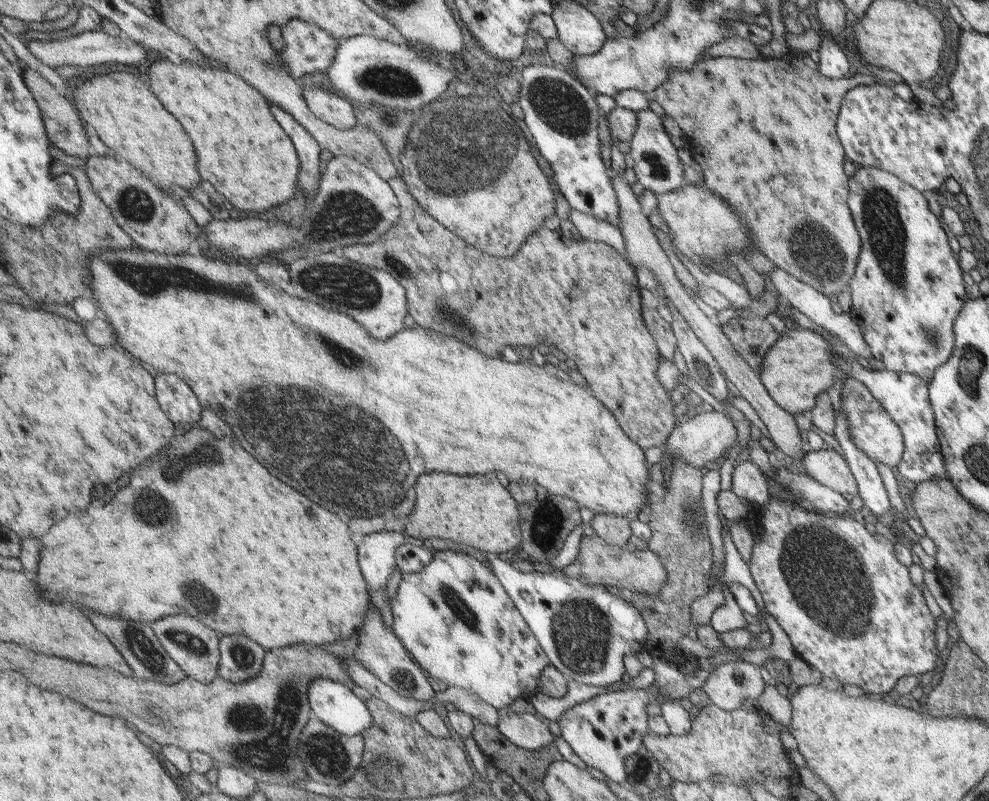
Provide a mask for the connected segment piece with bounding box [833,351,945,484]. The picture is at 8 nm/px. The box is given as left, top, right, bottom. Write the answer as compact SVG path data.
M833 351L834 367L838 375L847 374L863 384L870 395L883 407L888 417L899 427L902 434L903 452L897 472L916 484L945 476L945 469L935 434L934 414L928 399L926 382L909 373L894 373L887 370L865 369L853 357L842 357Z

